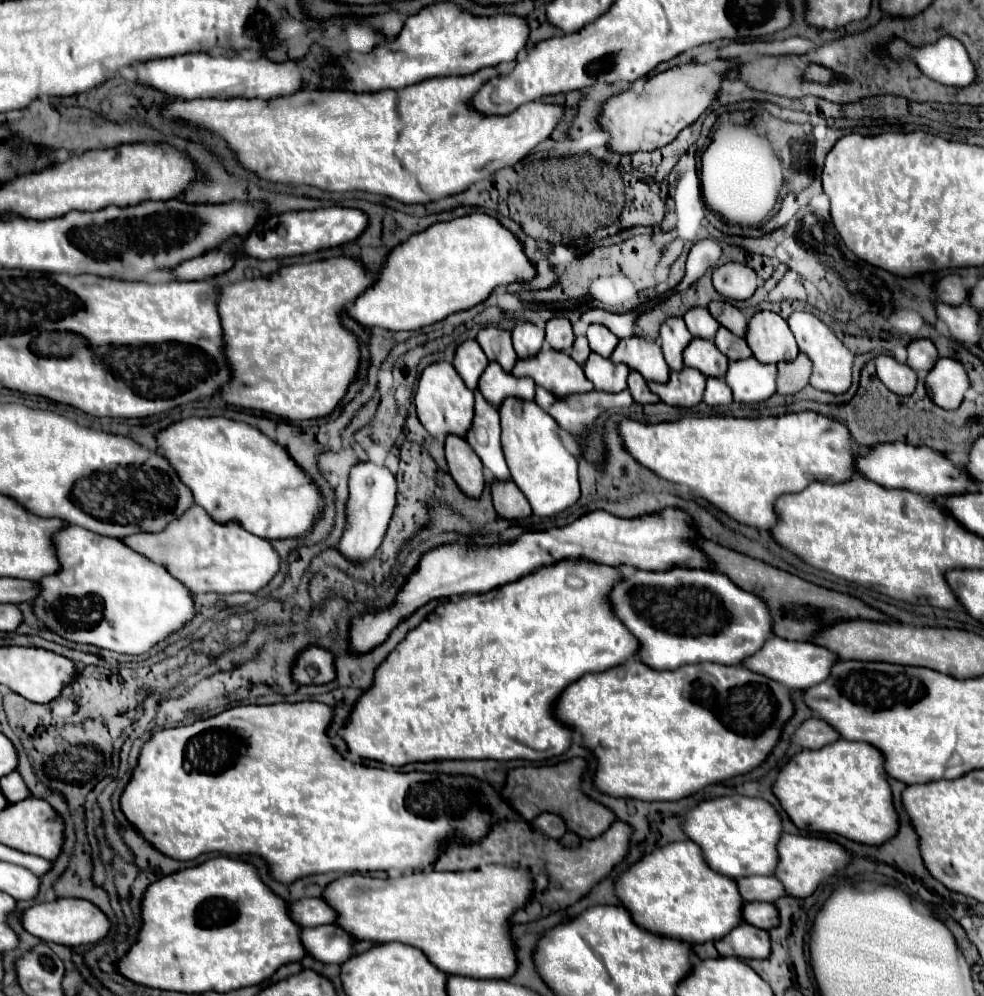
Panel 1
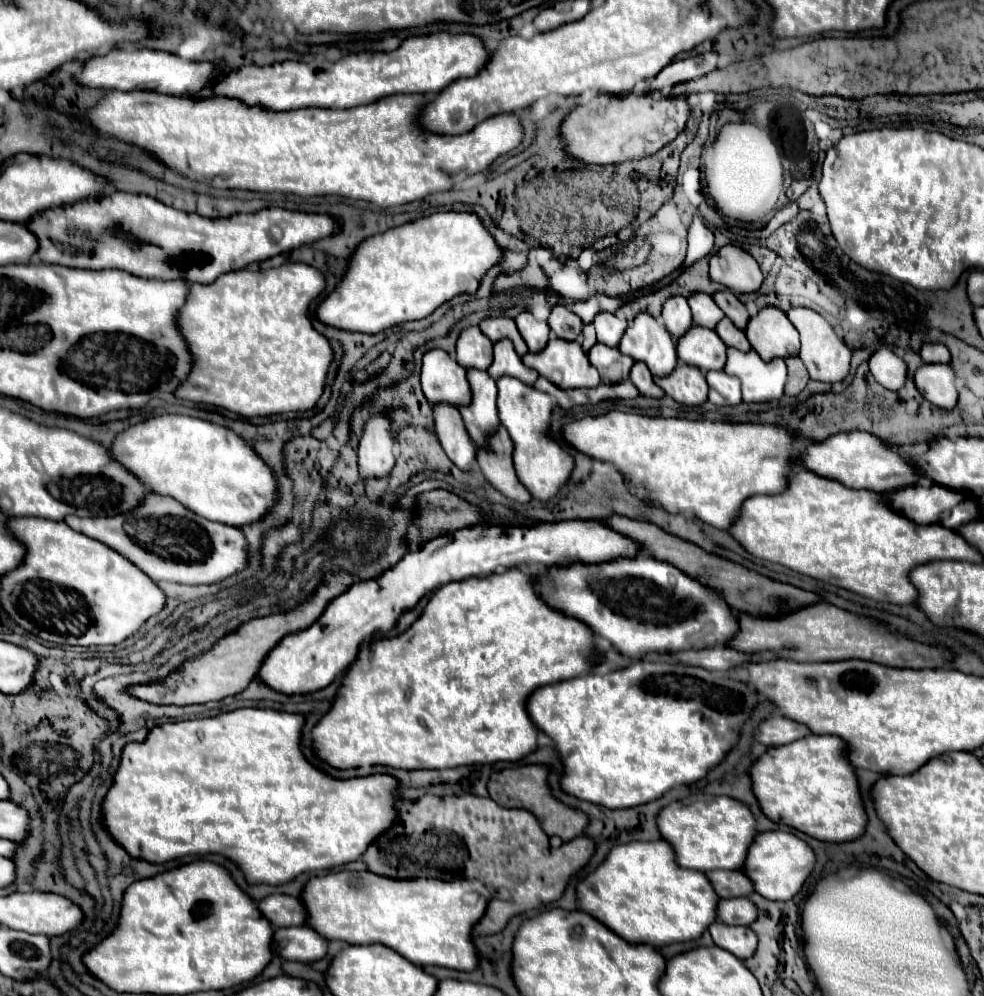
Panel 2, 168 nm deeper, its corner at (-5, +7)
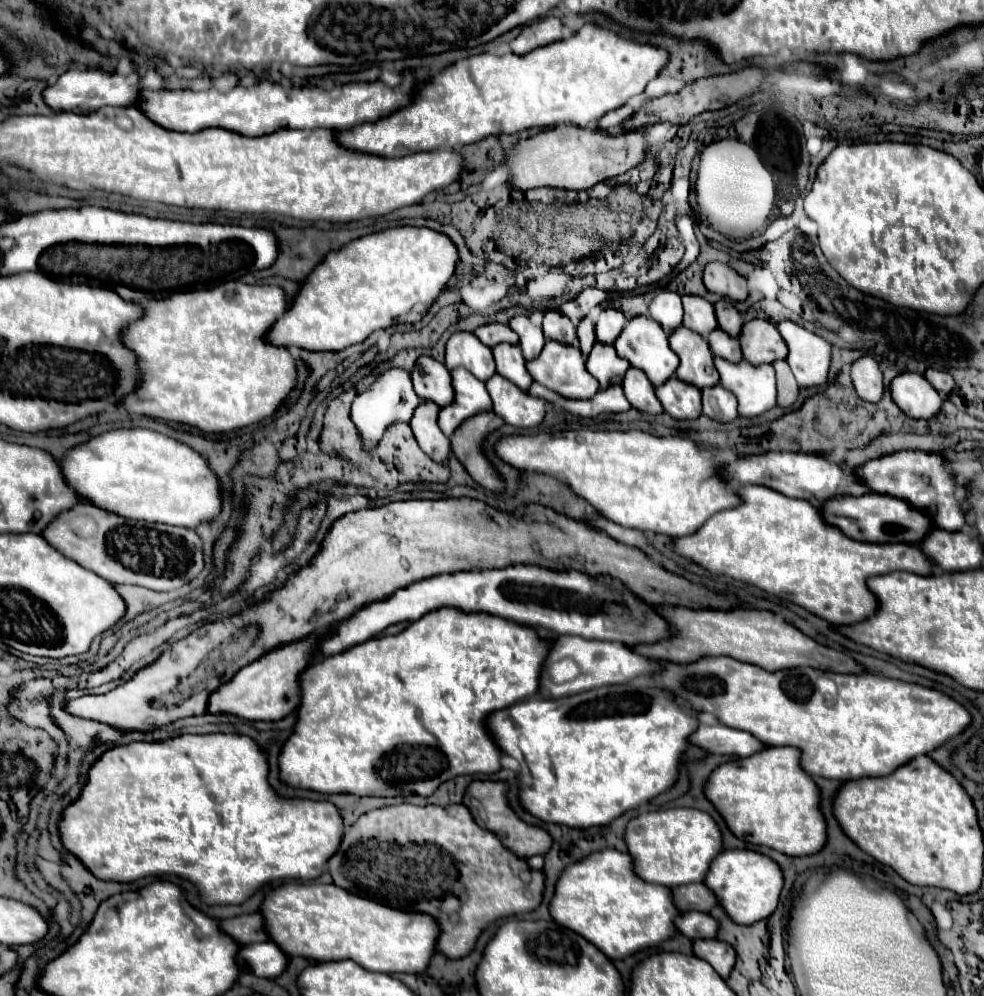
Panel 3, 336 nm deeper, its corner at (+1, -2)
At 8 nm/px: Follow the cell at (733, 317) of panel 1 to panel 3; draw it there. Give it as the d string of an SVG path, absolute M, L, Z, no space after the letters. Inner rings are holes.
M718 301L714 305L716 309L716 319L718 319L718 327L724 329L728 335L738 337L740 329L742 329L742 315L734 309L734 305L730 301Z

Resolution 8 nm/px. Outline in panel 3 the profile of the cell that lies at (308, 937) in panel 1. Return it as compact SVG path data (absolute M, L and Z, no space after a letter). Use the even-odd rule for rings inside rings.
M272 941L240 947L238 957L250 967L254 975L264 975L264 979L274 979L286 969L286 955Z

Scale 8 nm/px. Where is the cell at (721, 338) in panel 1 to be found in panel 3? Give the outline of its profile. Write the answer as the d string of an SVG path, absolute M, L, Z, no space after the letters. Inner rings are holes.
M716 329L708 335L708 343L710 343L710 349L714 355L722 357L722 359L728 359L732 363L738 363L742 359L742 351L740 351L740 343L738 339L726 335L722 329Z

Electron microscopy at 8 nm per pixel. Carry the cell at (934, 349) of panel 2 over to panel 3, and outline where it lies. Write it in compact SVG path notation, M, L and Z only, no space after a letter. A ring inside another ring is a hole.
M928 369L924 373L924 377L930 381L930 385L938 391L938 393L944 393L946 397L954 391L954 379L950 373L946 371L936 371L936 369Z

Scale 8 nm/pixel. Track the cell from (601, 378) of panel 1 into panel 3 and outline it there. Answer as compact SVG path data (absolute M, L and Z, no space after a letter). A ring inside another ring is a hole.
M594 343L594 349L586 361L586 367L588 367L588 373L598 379L600 387L606 389L606 387L622 381L630 363L626 363L626 359L618 357L612 345Z

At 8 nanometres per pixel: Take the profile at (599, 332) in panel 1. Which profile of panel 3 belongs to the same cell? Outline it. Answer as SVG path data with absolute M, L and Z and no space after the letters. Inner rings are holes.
M606 307L598 321L596 321L596 337L598 341L602 343L614 343L616 337L620 335L620 331L624 329L626 325L626 317L622 313L622 309L616 309L616 307Z

